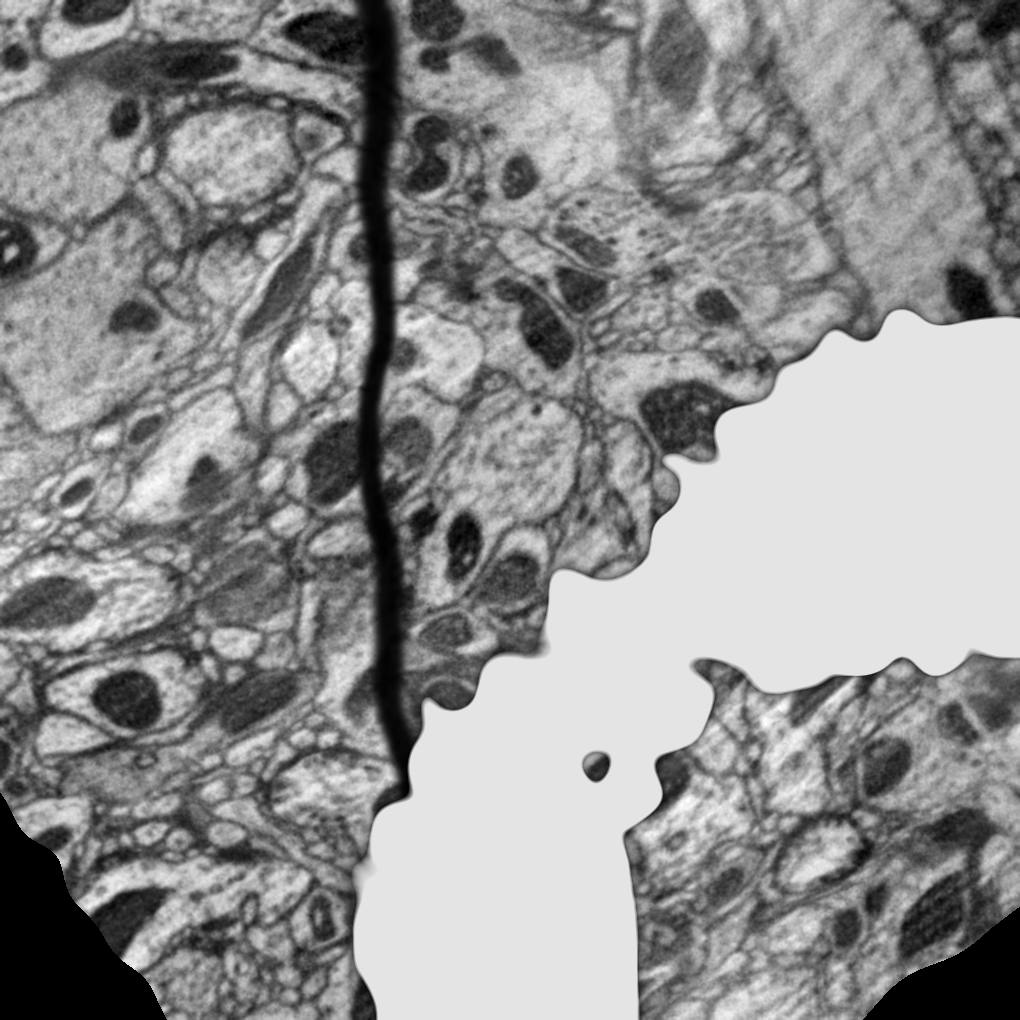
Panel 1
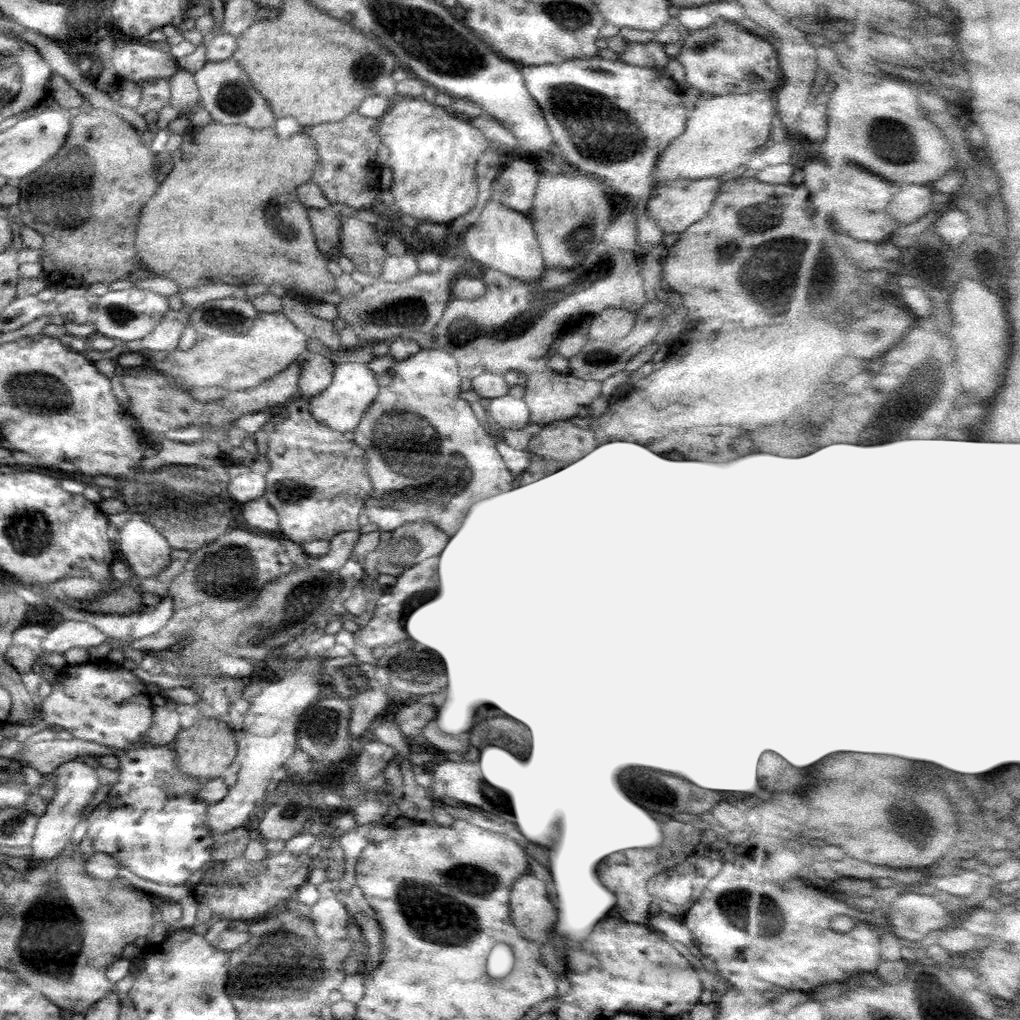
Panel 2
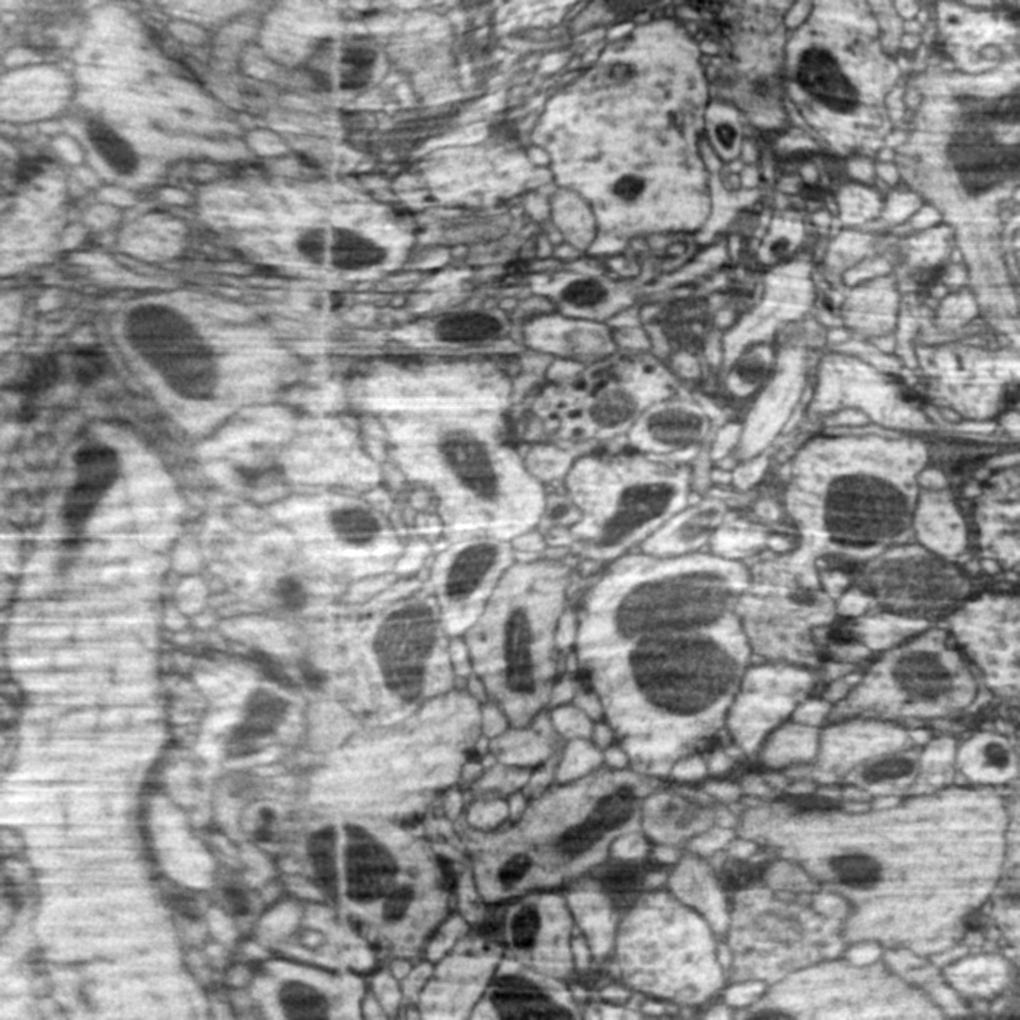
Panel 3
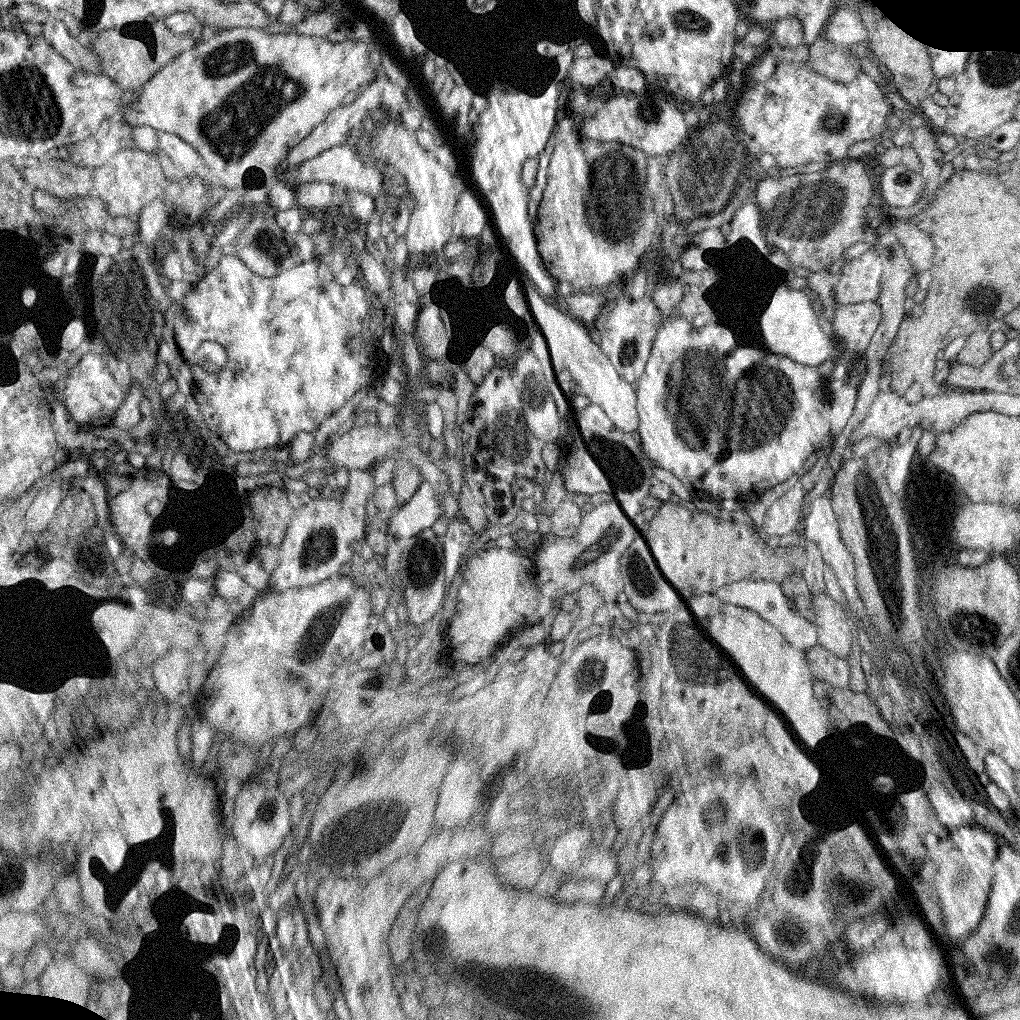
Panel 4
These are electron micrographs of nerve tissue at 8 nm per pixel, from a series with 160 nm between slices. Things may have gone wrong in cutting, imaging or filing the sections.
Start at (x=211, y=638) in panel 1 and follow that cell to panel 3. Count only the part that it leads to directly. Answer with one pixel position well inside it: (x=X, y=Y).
(x=940, y=527)

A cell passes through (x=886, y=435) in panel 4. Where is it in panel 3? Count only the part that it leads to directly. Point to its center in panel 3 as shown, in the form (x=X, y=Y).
(x=692, y=881)

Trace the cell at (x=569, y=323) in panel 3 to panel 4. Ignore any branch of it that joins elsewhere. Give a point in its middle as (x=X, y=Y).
(x=411, y=519)

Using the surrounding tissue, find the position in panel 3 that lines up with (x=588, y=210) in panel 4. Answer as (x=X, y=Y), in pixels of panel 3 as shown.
(x=848, y=482)

